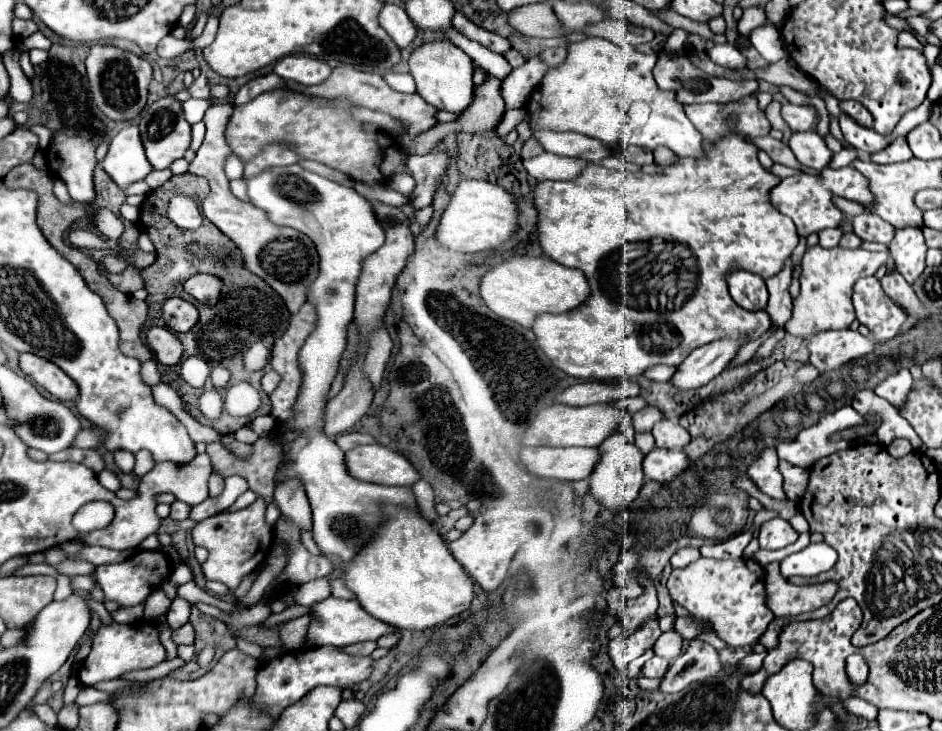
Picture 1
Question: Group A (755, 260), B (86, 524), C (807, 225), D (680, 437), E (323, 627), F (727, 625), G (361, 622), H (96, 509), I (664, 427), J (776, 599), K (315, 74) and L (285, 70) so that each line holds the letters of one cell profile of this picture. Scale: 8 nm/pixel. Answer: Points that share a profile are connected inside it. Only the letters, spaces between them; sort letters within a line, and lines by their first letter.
A
B H
C
D I
E G
F
J
K L

